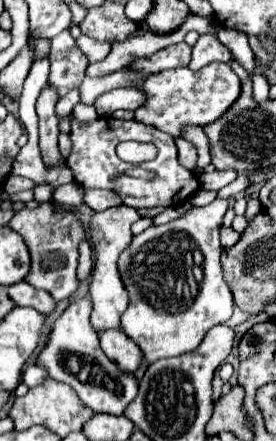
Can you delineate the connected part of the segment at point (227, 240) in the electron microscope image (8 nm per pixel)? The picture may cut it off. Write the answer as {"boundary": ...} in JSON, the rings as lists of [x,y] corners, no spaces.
{"boundary":[[[225,226],[221,228],[221,244],[223,244],[223,248],[235,246],[239,242],[239,238],[241,238],[241,234],[235,232],[233,228],[225,228]]]}

